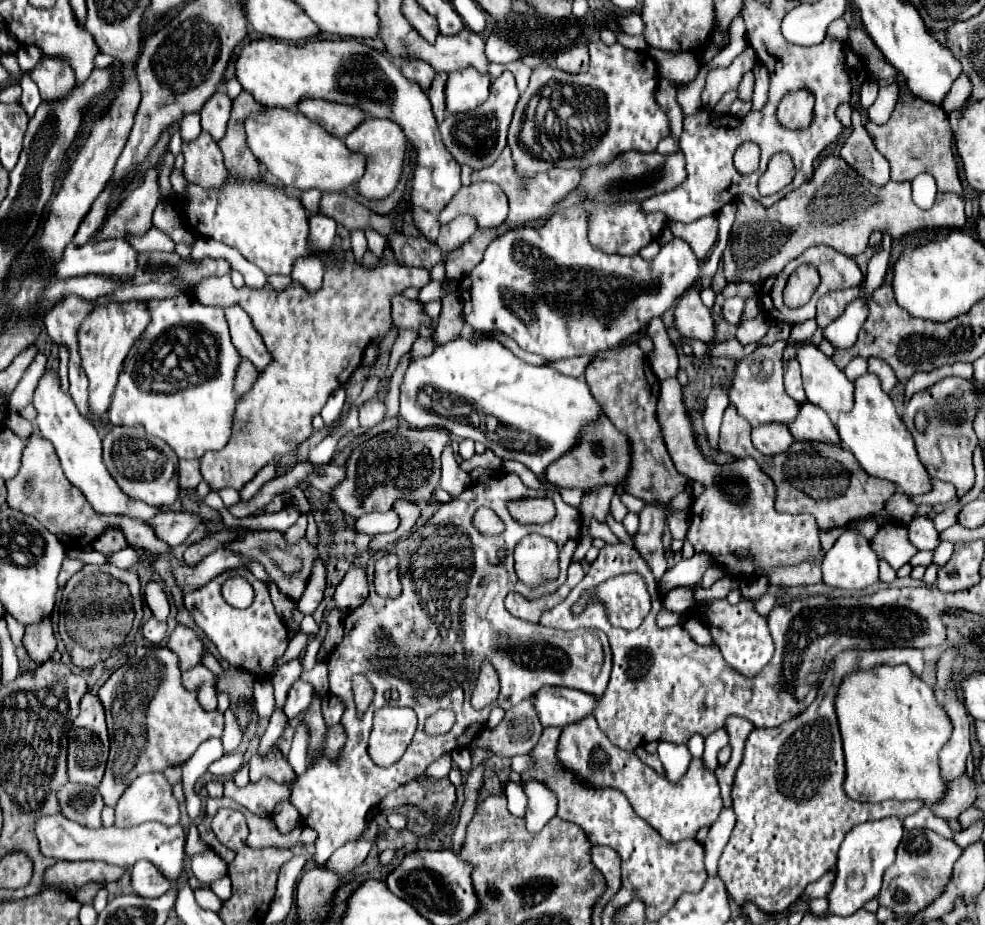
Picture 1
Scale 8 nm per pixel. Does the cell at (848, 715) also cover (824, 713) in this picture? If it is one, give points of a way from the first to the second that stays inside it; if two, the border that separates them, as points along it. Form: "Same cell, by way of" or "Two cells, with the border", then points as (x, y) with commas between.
Two cells, with the border (875, 668), (870, 669), (870, 671), (857, 670), (849, 674), (839, 686), (837, 692), (835, 710), (842, 736), (845, 770)

